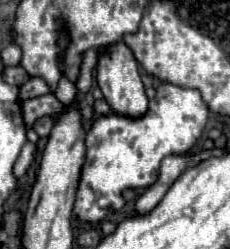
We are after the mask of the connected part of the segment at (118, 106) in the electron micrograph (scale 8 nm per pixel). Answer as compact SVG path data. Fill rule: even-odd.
M119 40L111 46L105 46L105 50L99 52L97 58L97 84L107 100L107 104L113 108L113 112L123 114L123 116L143 116L147 112L147 96L143 90L143 82L139 78L139 68L137 68L137 60L131 52L131 48Z

